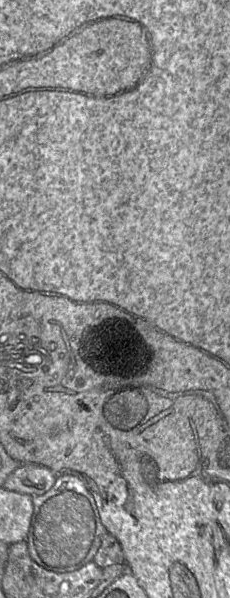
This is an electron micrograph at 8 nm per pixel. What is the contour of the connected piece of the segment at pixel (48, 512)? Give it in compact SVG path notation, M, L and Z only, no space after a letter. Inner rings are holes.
M63 475L46 493L31 496L33 514L26 543L32 560L57 573L72 572L93 561L108 531L84 482L77 476Z

